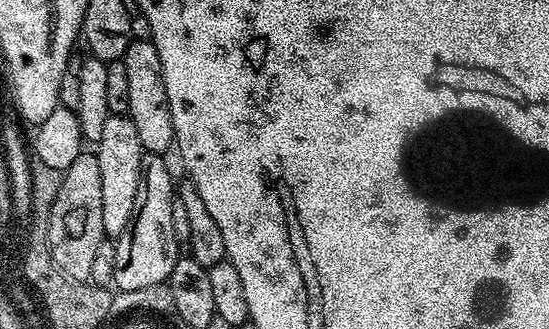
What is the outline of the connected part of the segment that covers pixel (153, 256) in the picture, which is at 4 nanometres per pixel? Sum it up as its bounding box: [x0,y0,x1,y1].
[111,152,182,291]

